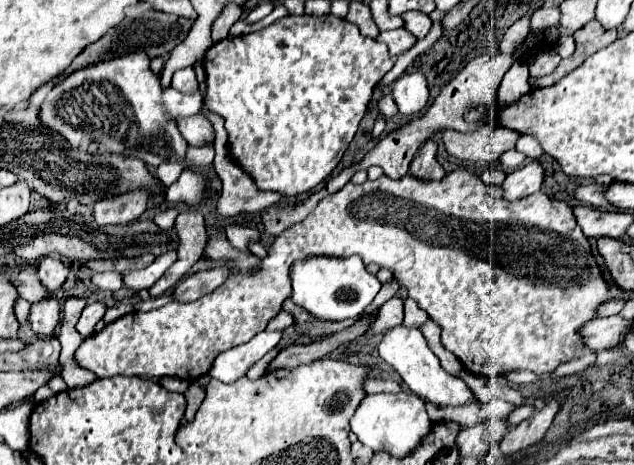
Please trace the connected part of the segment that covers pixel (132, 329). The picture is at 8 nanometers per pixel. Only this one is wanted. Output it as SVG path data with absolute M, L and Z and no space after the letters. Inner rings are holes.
M455 169L451 173L447 173L443 179L439 181L421 181L417 177L413 177L411 173L407 173L405 177L401 179L389 179L389 177L379 177L377 181L365 181L363 185L353 185L353 183L347 183L341 191L333 193L333 195L327 195L325 199L319 201L319 205L297 225L285 229L277 239L275 243L271 245L267 257L261 261L259 265L259 271L253 273L253 275L241 275L241 273L233 273L227 277L227 281L215 289L211 295L205 295L193 303L179 303L179 301L173 301L161 309L153 309L153 311L133 311L133 313L127 313L123 315L121 319L113 321L111 325L107 325L103 331L87 337L83 341L83 345L77 349L75 353L75 359L81 367L85 369L91 369L97 377L113 377L113 375L137 375L137 377L181 377L181 379L187 379L187 381L193 381L201 375L205 375L215 357L235 345L241 345L241 343L247 343L249 339L253 339L257 333L261 333L269 319L275 317L279 311L281 311L281 303L291 295L291 281L289 281L289 267L295 259L305 259L305 257L311 257L311 255L331 255L331 257L349 257L349 255L359 255L363 259L365 265L369 263L377 263L379 267L385 267L393 273L393 277L397 279L397 283L401 287L407 289L407 295L411 299L417 299L419 307L423 311L429 313L429 317L443 329L441 333L441 341L445 345L447 351L451 351L467 371L475 373L475 375L485 375L489 379L495 379L499 375L505 375L509 371L517 371L517 369L527 369L527 371L533 371L537 377L543 377L543 375L553 375L557 371L559 365L575 359L575 353L585 349L585 341L581 337L581 327L585 323L589 323L591 319L597 319L597 309L609 301L609 283L605 281L603 273L601 273L601 267L597 265L593 253L591 253L591 245L589 245L589 239L581 233L581 227L577 225L577 219L573 217L573 209L565 203L565 201L559 201L559 199L553 199L549 197L547 193L539 191L539 193L533 193L529 197L523 197L523 199L517 199L517 201L505 201L503 193L501 193L501 187L491 187L487 183L483 183L483 179L467 169Z

